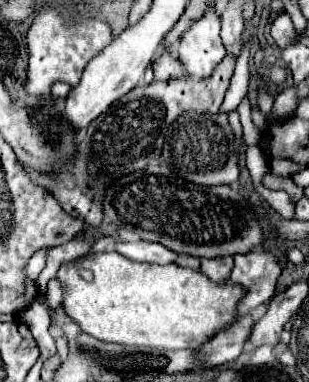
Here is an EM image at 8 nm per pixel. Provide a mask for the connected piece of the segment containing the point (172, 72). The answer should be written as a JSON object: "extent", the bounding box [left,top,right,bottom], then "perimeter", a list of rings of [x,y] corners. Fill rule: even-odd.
{"extent":[154,49,188,81],"perimeter":[[[164,49],[160,57],[154,61],[154,79],[156,81],[170,81],[170,79],[182,79],[188,77],[186,69],[178,59],[172,57],[172,51]]]}

